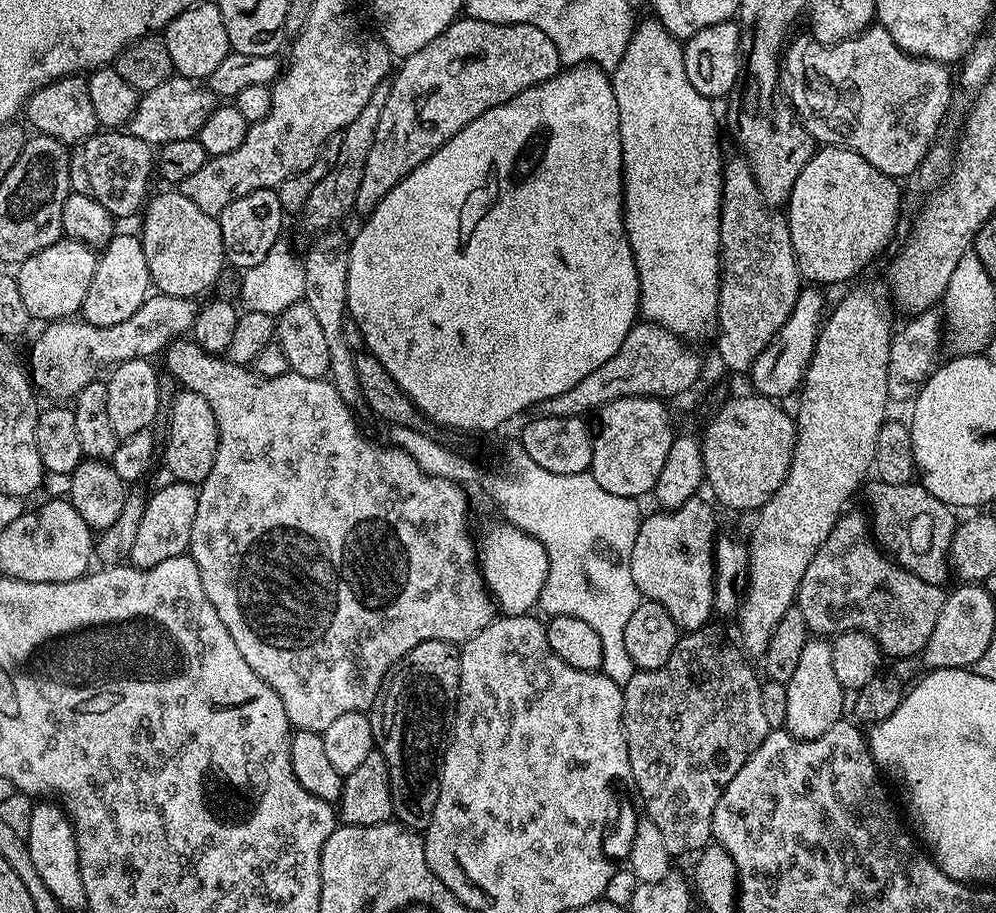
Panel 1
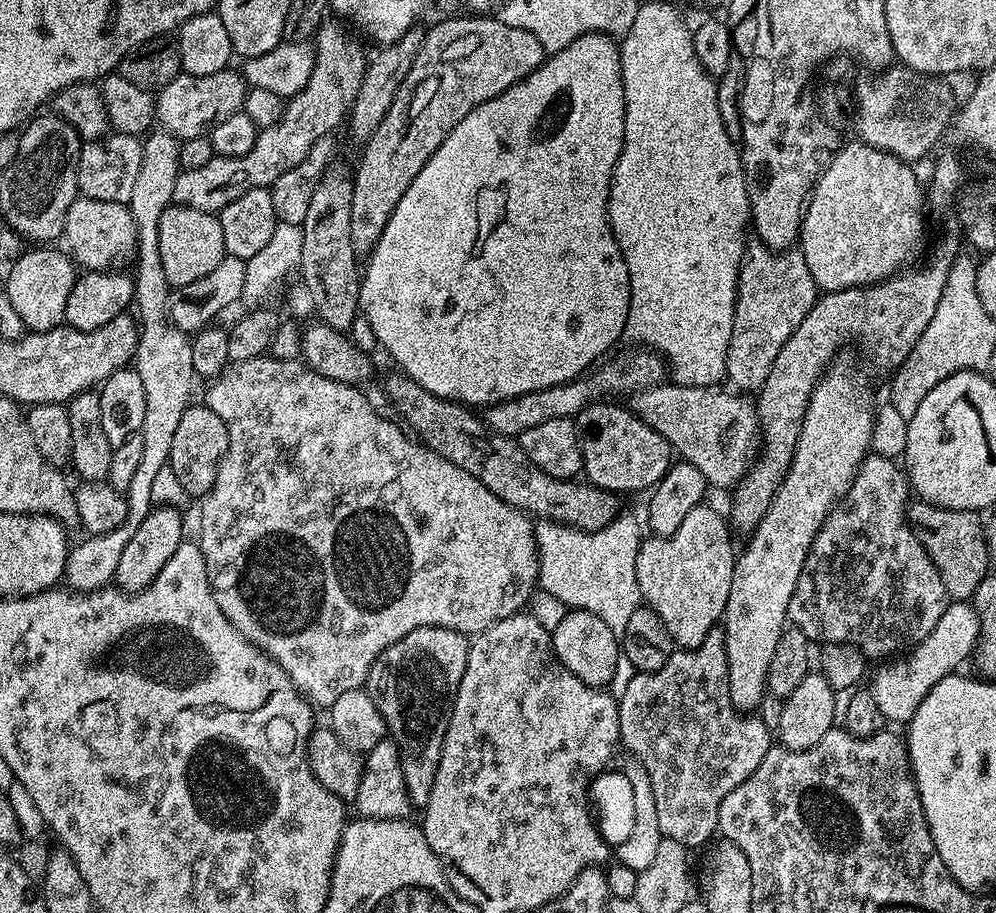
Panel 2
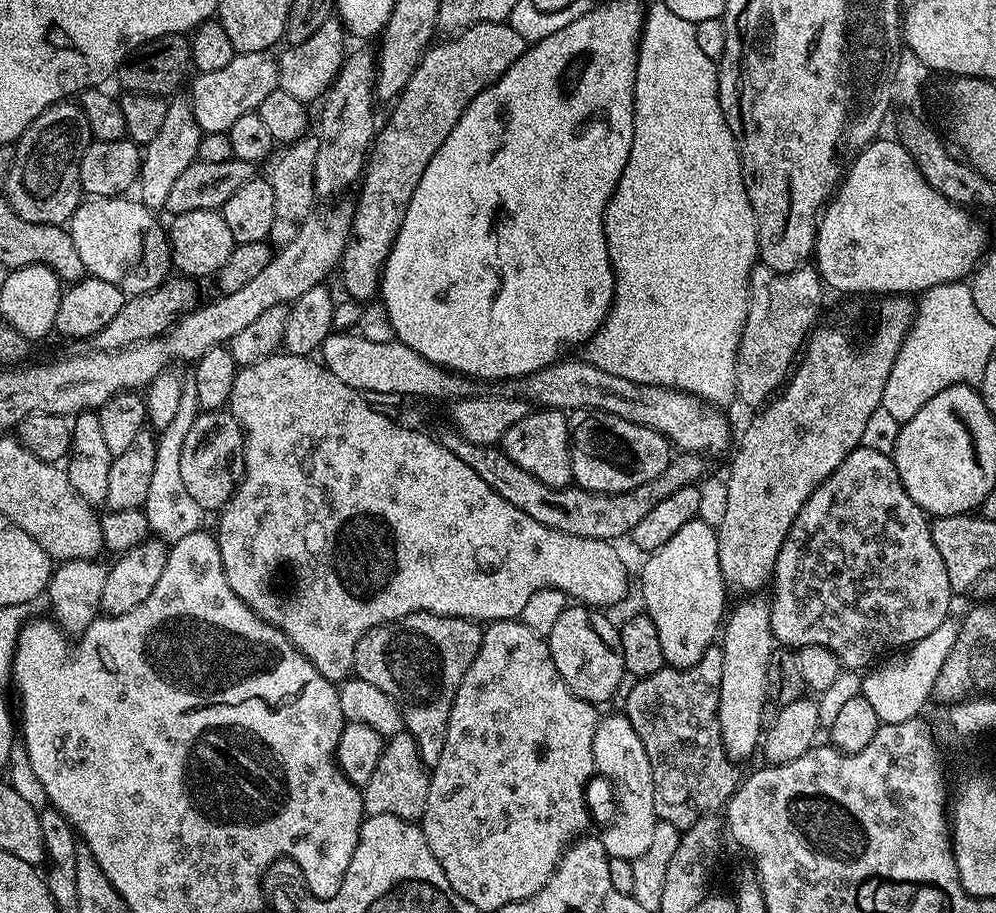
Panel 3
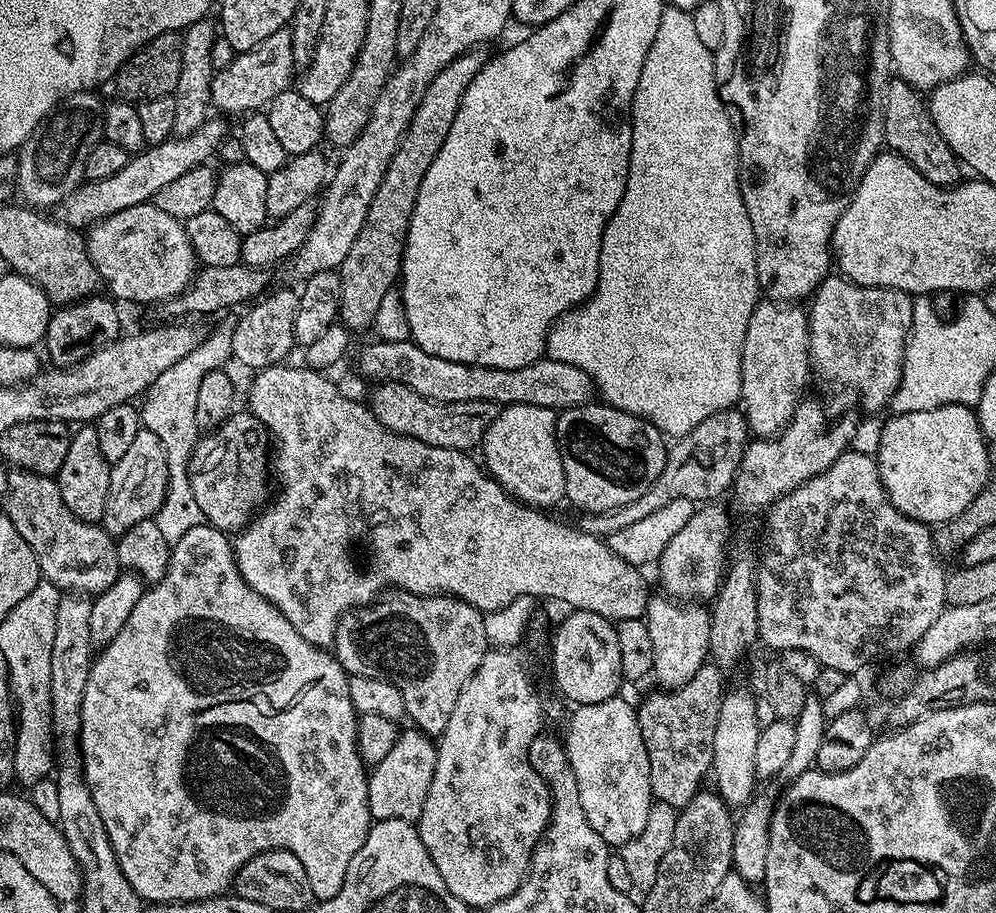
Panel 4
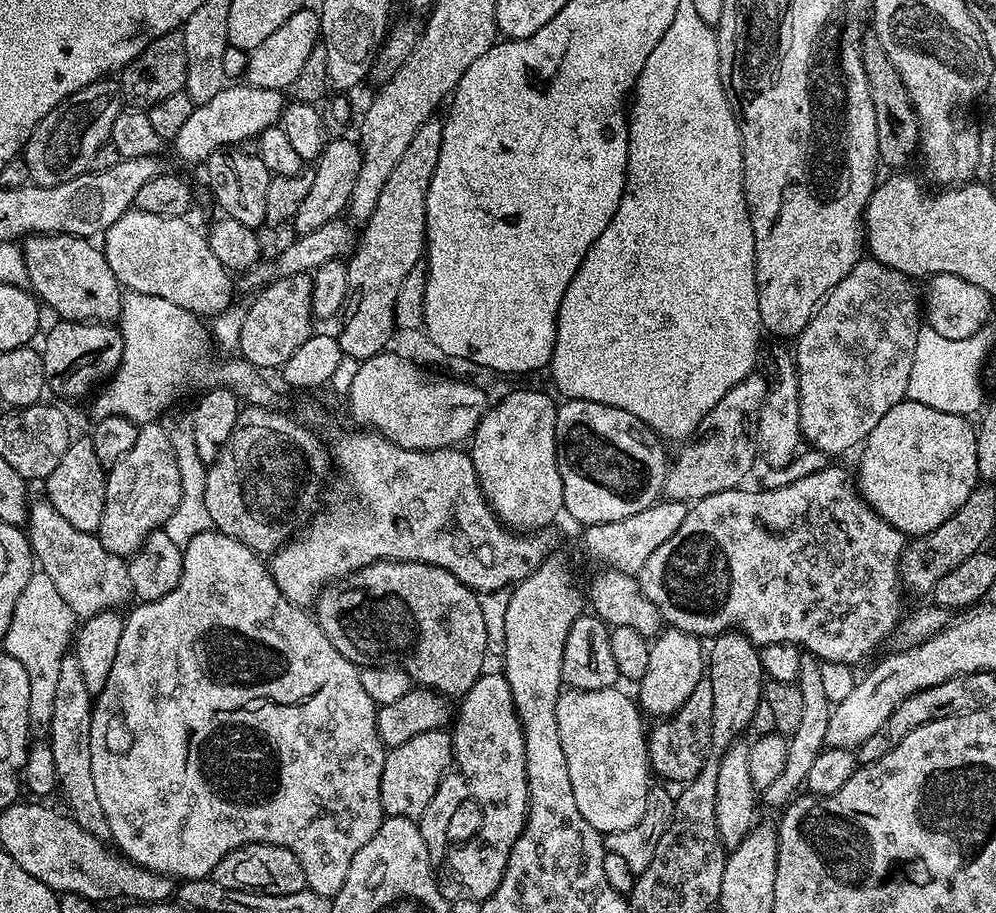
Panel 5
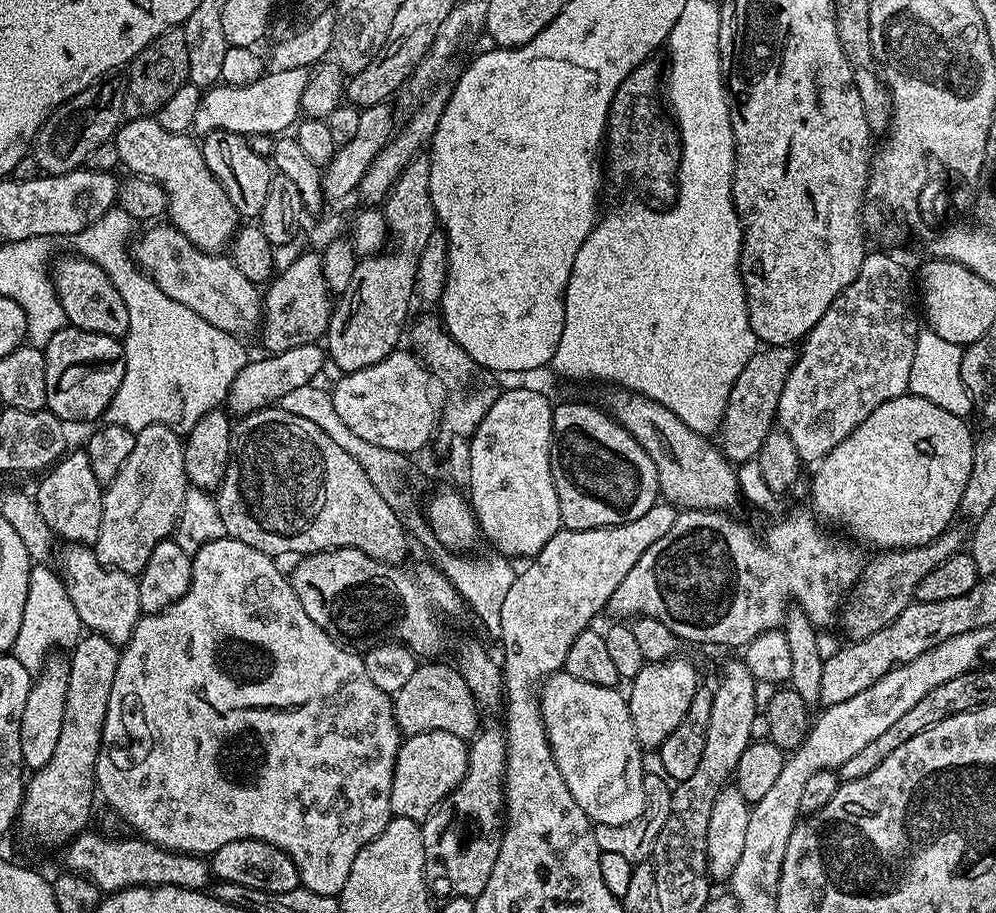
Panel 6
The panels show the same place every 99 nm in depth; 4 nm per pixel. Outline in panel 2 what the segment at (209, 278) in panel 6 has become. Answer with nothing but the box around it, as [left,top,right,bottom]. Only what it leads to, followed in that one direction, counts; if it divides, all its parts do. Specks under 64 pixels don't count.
[63,196,136,272]

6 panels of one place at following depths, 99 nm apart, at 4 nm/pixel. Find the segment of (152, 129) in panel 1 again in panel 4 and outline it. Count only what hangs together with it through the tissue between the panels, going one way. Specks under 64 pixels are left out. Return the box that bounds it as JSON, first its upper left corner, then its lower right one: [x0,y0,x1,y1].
[211,27,294,114]

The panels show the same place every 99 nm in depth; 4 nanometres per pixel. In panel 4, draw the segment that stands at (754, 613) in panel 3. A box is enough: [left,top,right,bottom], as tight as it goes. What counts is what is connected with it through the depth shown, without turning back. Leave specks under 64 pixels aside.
[710,687,761,806]

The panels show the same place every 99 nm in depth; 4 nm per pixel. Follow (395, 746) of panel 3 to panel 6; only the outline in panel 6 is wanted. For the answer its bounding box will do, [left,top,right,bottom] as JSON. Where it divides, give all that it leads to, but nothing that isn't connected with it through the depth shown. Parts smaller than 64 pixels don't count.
[390,730,468,822]

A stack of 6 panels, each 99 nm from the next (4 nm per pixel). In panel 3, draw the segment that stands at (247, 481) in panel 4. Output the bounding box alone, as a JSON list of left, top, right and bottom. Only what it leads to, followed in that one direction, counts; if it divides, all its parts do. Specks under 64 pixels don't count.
[182,410,244,510]

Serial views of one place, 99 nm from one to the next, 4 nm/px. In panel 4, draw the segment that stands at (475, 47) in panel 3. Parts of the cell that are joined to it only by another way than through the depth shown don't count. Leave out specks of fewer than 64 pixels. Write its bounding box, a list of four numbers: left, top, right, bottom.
[338,50,486,334]

